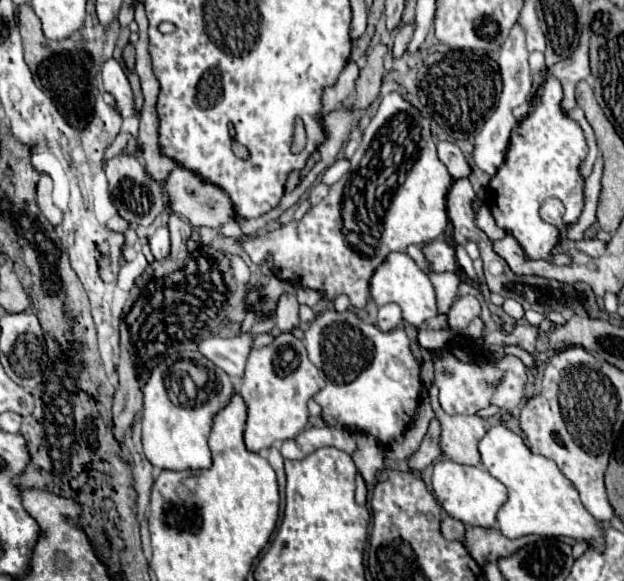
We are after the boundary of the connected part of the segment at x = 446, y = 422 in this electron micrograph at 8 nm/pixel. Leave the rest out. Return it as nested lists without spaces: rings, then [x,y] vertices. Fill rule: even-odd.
[[[433,386],[429,390],[429,402],[431,408],[437,414],[437,420],[441,422],[441,452],[445,458],[457,462],[457,464],[479,464],[479,450],[477,442],[485,434],[485,422],[483,418],[475,416],[449,416],[441,410],[437,402],[437,388]]]

